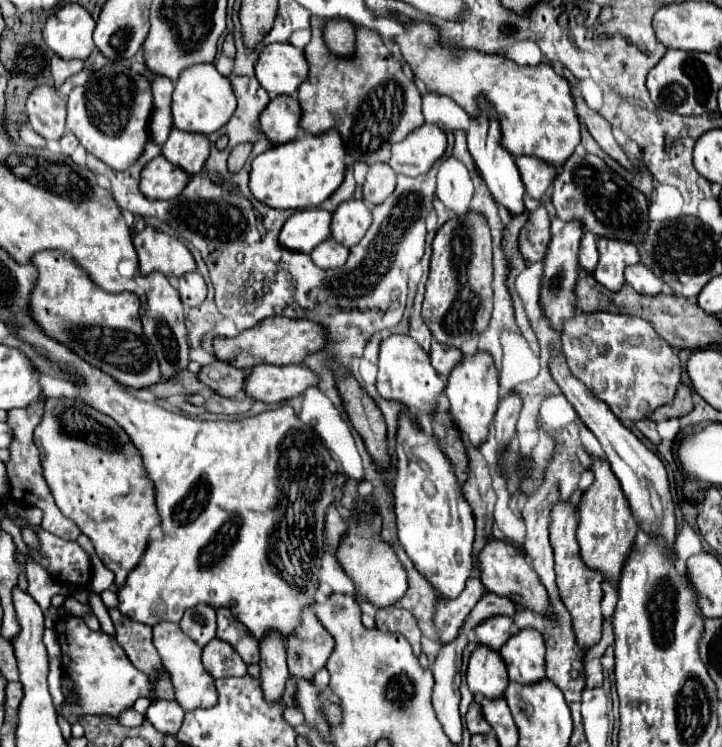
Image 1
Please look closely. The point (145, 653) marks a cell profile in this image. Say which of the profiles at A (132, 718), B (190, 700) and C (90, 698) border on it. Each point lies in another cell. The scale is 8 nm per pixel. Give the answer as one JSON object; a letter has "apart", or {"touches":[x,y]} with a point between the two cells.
{"A":"apart","B":{"touches":[156,649]},"C":{"touches":[132,662]}}

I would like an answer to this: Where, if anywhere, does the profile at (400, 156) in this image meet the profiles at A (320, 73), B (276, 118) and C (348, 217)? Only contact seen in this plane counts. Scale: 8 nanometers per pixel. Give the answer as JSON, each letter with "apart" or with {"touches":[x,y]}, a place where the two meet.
{"A":{"touches":[402,139]},"B":"apart","C":"apart"}

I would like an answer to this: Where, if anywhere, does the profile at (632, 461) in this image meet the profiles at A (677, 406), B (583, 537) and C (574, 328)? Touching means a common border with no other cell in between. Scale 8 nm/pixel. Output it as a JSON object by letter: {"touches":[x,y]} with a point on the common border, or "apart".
{"A":"apart","B":{"touches":[624,494]},"C":{"touches":[588,389]}}

